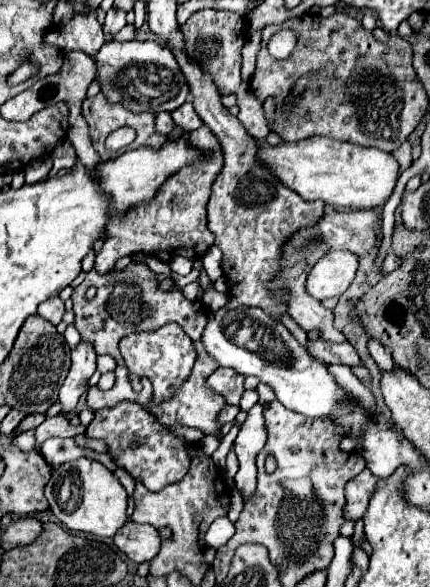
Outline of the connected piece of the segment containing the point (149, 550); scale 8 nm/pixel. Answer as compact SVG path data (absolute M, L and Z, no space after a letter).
M131 520L115 534L113 542L135 564L143 564L143 562L153 560L159 552L159 544L161 544L159 532L153 526L135 524Z

